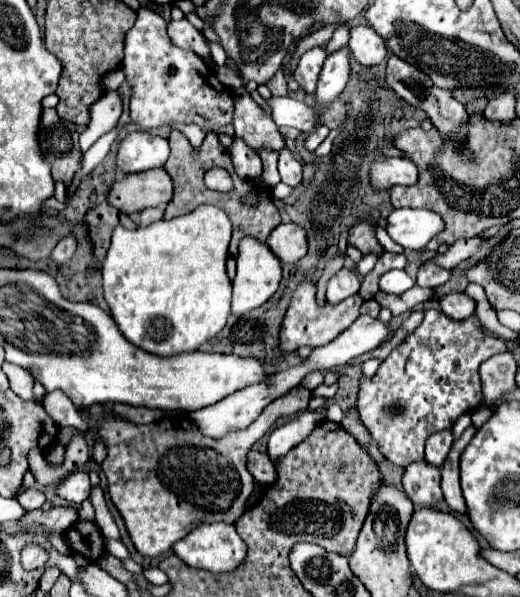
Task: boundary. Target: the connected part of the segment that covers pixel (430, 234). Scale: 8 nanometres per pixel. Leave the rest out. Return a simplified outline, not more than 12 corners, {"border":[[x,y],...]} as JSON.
{"border":[[398,208],[388,216],[390,238],[422,250],[444,230],[432,210]]}

